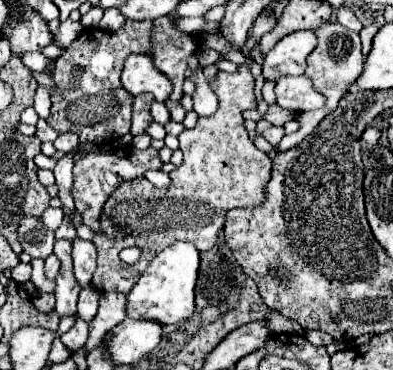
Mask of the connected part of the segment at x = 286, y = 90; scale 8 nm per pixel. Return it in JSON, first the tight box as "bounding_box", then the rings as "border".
{"bounding_box":[276,76,324,112],"border":[[[286,76],[276,80],[276,104],[294,112],[318,110],[324,106],[324,96],[312,88],[306,76]]]}

